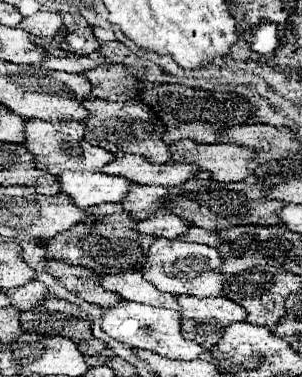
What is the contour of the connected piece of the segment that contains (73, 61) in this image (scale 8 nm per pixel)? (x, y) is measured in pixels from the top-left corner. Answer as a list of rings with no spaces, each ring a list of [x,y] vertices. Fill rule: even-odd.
[[[70,55],[70,57],[48,57],[40,67],[44,69],[54,69],[54,71],[64,71],[64,73],[86,73],[86,69],[92,69],[100,65],[100,61],[92,61],[88,57],[76,57],[76,55]]]

